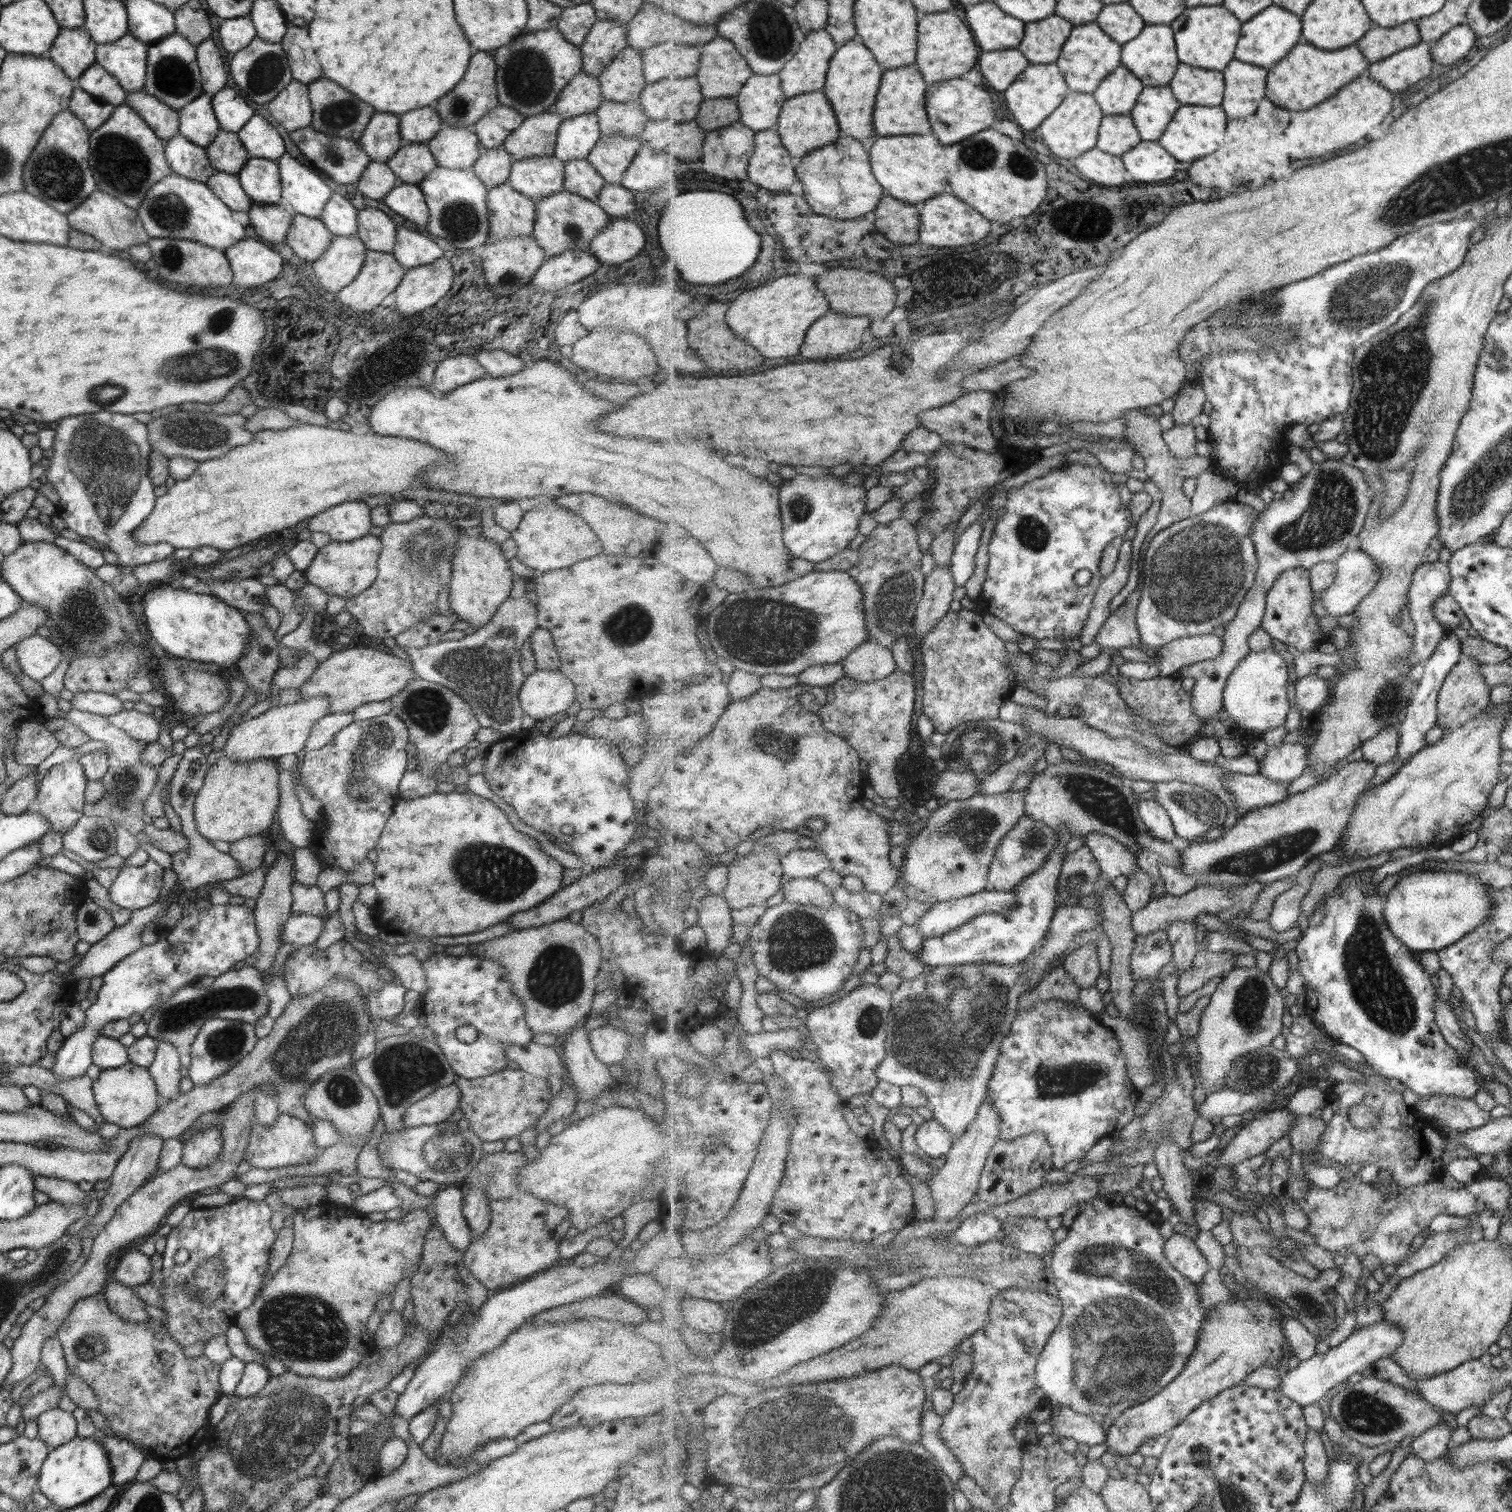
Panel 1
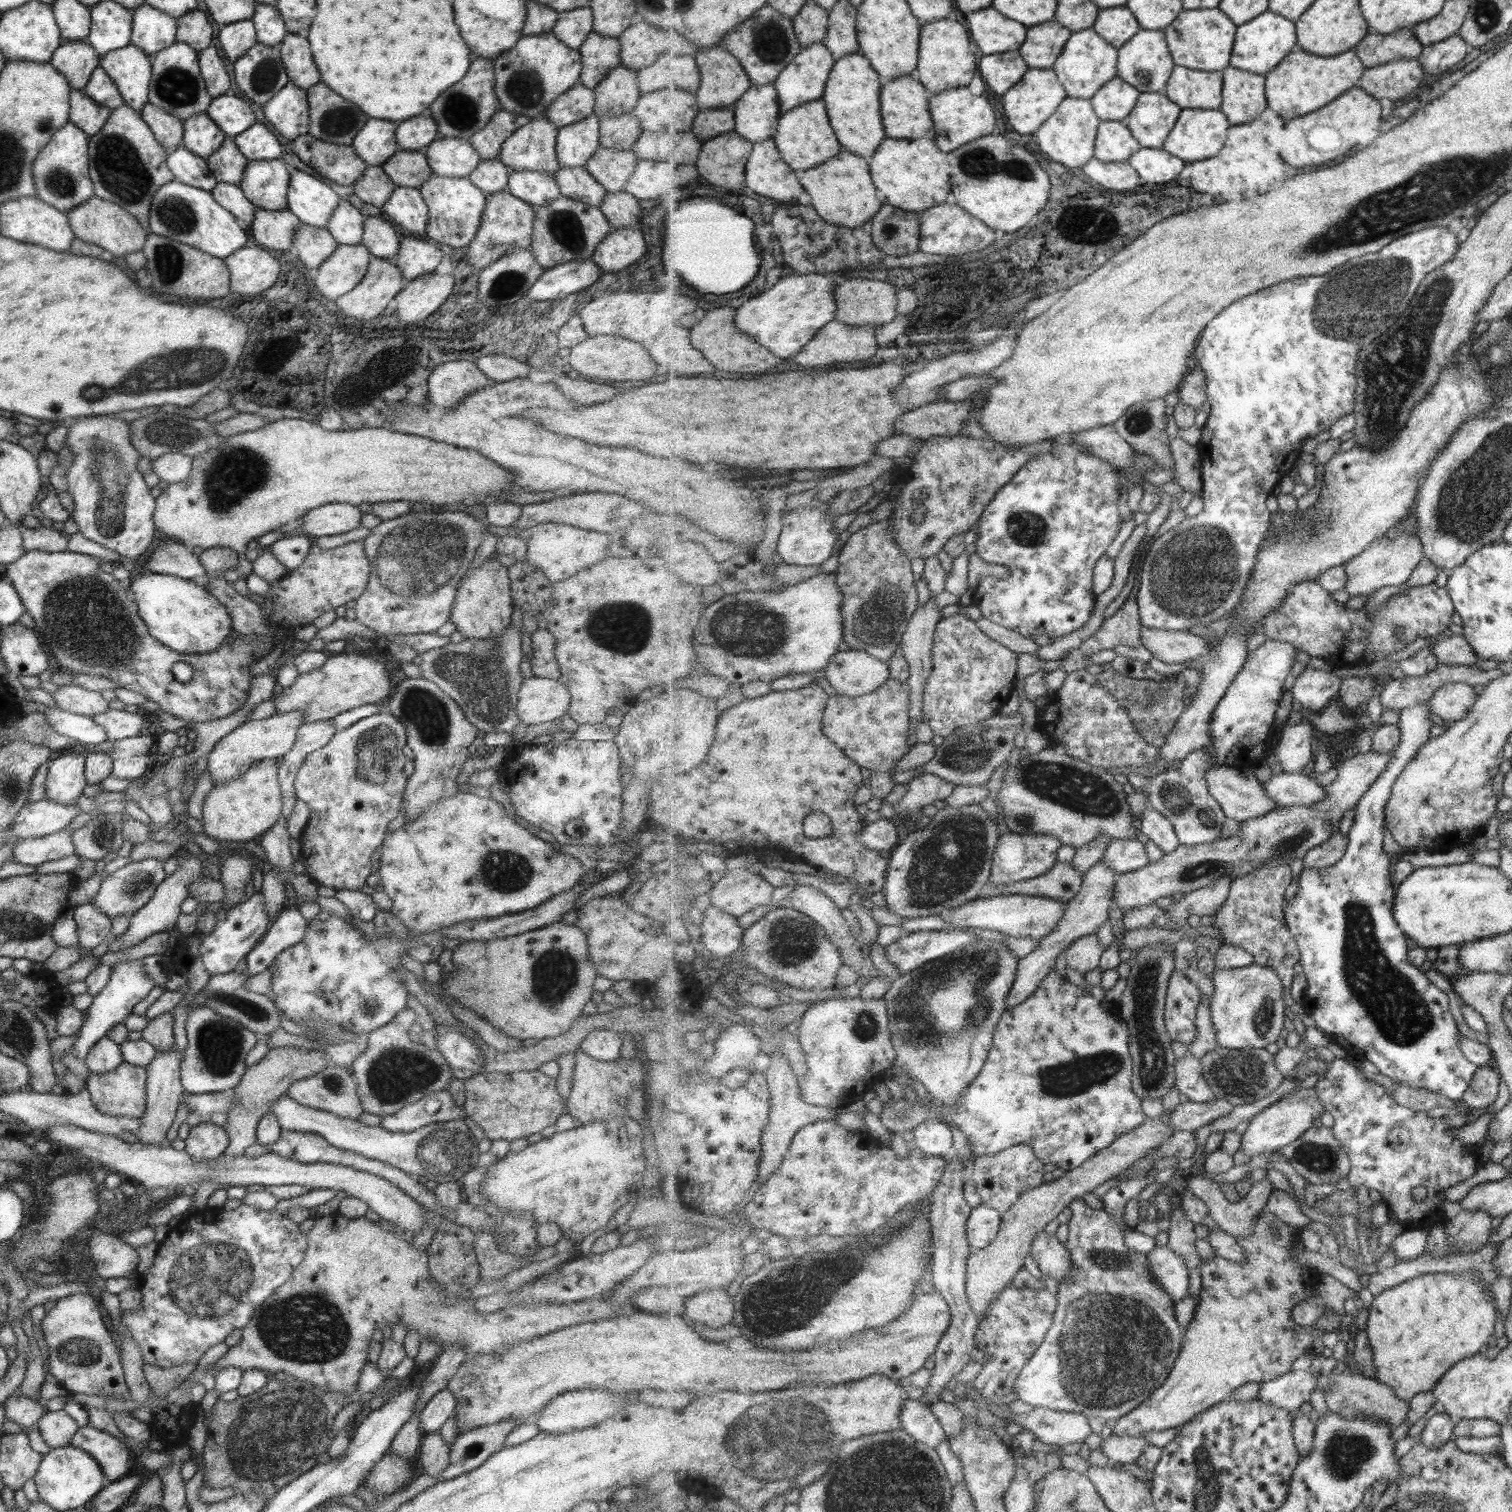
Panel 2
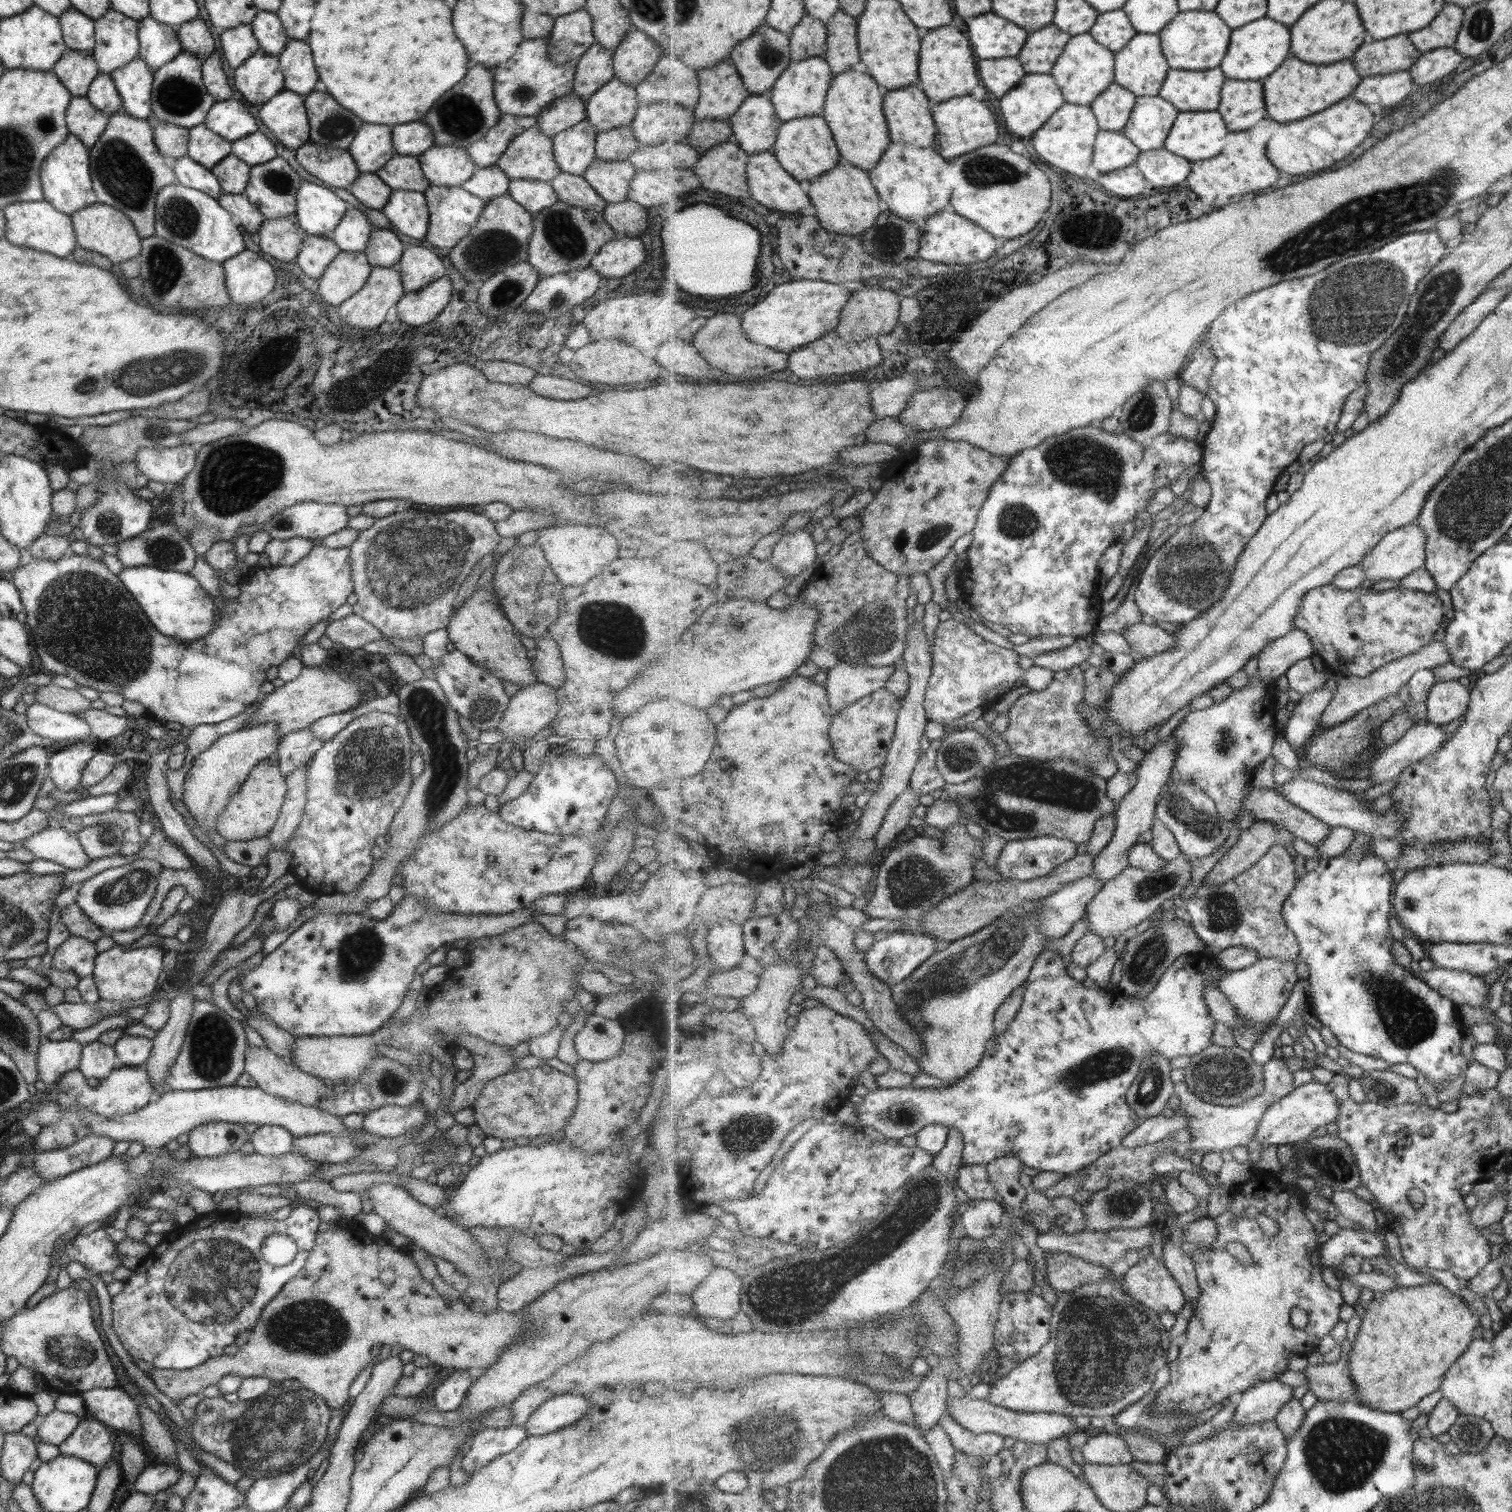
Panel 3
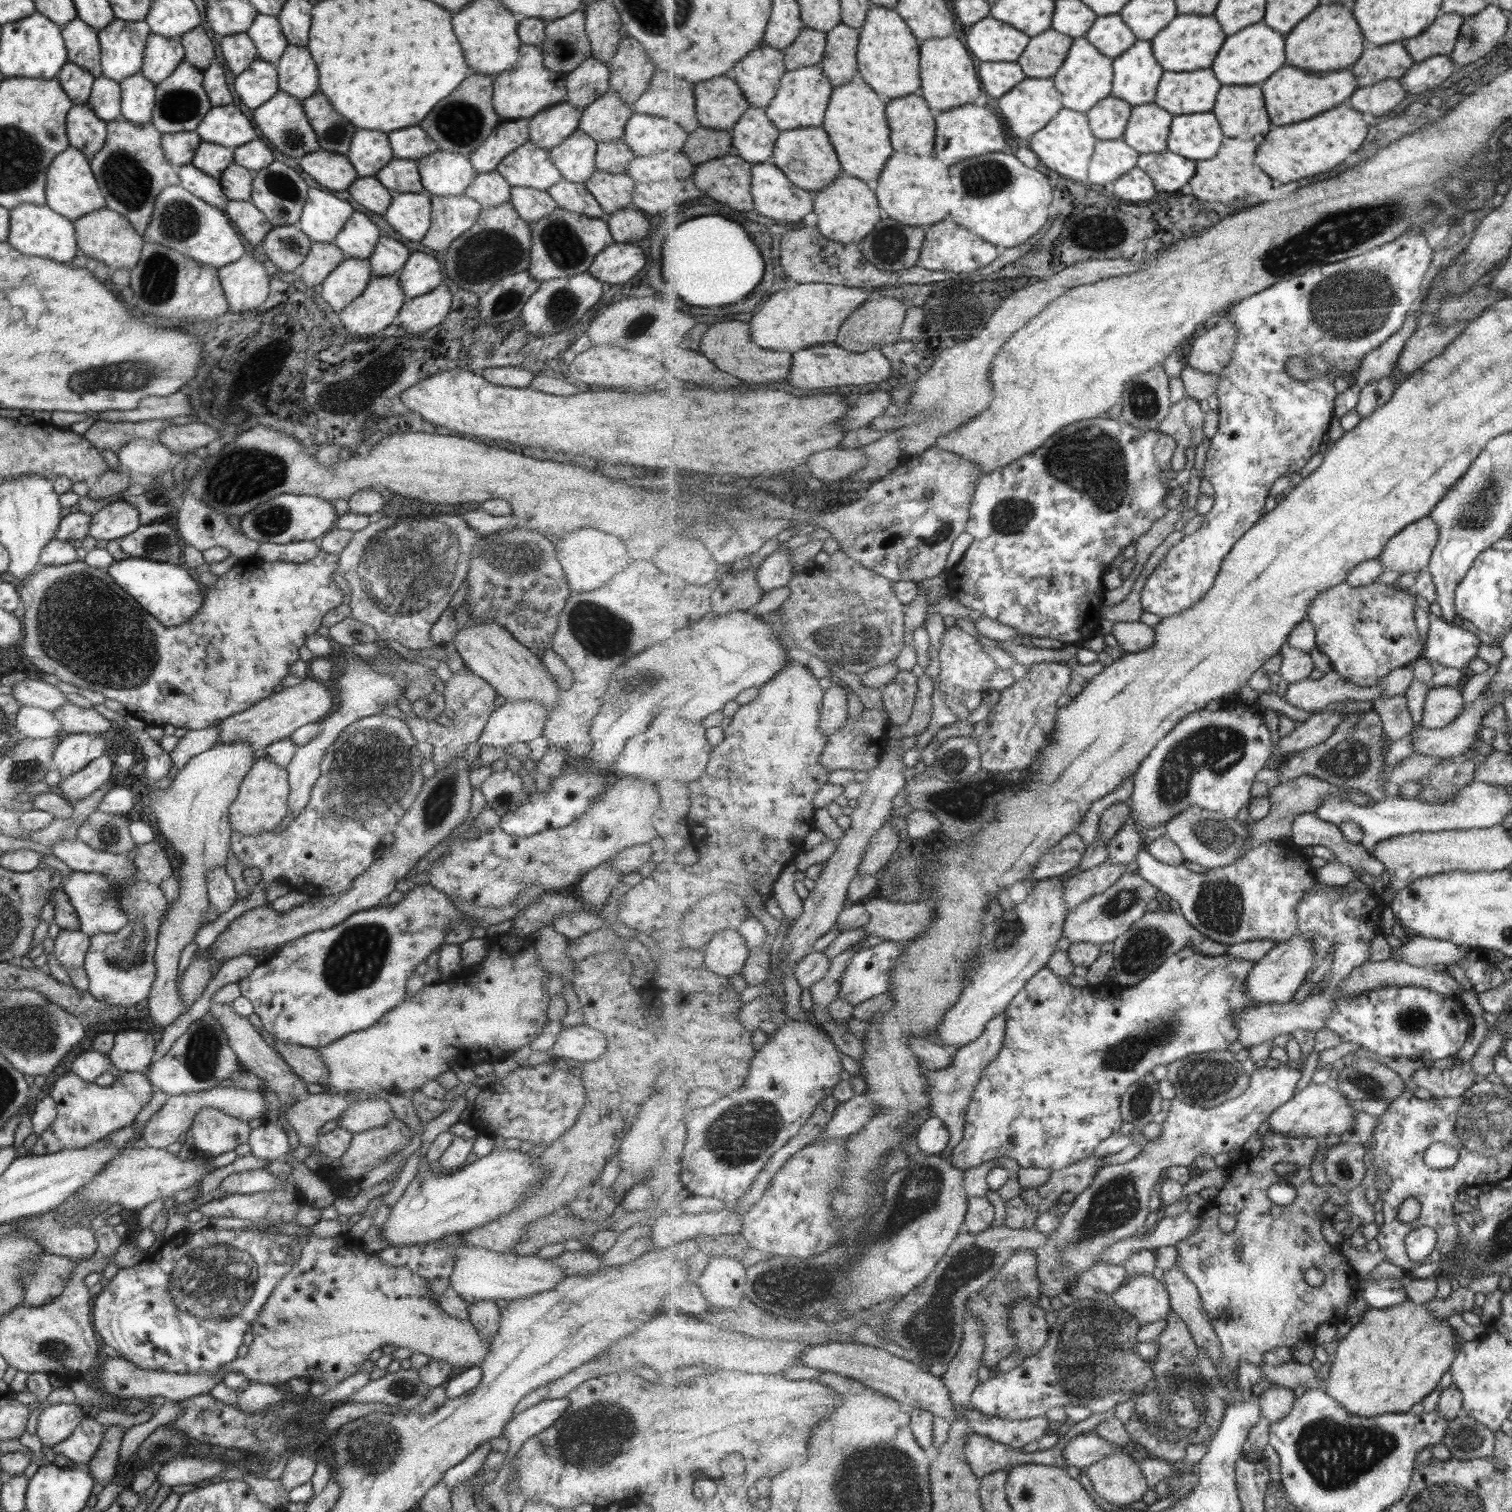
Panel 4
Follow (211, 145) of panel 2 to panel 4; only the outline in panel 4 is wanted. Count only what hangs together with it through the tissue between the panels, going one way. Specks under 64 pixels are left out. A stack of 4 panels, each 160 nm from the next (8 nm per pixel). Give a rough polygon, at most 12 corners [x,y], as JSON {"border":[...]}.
{"border":[[201,140],[190,163],[219,178],[232,149]]}

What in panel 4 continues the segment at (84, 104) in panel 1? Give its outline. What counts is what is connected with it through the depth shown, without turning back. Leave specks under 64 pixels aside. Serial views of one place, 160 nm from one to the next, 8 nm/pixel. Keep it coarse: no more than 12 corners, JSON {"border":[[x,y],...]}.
{"border":[[86,105],[66,116],[68,146],[90,161],[103,148],[106,123]]}

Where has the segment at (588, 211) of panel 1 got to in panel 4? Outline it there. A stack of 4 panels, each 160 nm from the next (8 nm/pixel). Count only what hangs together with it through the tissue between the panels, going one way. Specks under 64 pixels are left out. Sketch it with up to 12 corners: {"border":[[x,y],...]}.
{"border":[[561,208],[531,224],[526,271],[586,272],[614,243],[606,221]]}

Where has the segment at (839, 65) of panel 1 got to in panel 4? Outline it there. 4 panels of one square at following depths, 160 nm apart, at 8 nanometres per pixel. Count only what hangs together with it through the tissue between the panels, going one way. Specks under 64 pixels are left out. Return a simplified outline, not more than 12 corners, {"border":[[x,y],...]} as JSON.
{"border":[[833,90],[823,128],[842,168],[874,185],[892,158],[887,104]]}

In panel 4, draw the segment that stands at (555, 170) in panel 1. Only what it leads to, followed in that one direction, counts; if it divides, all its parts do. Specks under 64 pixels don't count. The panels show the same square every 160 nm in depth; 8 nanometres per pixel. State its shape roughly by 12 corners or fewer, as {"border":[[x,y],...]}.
{"border":[[510,187],[509,202],[528,225],[556,209],[546,191]]}

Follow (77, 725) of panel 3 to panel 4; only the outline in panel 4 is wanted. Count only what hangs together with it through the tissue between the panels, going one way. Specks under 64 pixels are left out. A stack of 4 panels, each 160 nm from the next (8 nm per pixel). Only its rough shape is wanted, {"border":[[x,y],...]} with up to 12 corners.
{"border":[[19,707],[15,728],[32,739],[55,737],[59,721],[39,707]]}

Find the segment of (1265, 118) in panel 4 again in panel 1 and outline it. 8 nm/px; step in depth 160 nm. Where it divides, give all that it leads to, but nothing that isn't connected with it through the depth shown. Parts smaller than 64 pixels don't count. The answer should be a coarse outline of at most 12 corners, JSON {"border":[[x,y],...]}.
{"border":[[1233,59],[1222,107],[1230,119],[1256,114],[1268,69]]}

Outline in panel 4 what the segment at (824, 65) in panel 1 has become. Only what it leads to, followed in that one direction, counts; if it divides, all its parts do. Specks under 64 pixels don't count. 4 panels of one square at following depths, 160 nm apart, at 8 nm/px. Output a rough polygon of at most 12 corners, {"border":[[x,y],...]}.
{"border":[[821,64],[787,70],[766,112],[781,132],[823,127]]}

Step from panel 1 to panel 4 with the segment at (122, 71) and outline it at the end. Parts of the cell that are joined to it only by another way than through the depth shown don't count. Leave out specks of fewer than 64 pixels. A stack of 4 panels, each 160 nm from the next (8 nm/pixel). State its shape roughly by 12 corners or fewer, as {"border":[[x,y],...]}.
{"border":[[139,72],[121,80],[120,119],[150,122],[155,86]]}

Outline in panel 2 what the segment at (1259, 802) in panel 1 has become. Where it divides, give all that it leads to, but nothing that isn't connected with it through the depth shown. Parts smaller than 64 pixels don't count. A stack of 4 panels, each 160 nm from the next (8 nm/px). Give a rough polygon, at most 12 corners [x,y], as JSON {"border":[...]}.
{"border":[[1304,773],[1273,774],[1263,783],[1279,806],[1315,806],[1325,786]]}

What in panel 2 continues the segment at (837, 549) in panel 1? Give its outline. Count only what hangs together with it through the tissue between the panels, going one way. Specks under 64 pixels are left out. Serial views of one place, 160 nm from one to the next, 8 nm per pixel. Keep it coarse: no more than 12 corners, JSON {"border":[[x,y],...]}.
{"border":[[799,507],[782,516],[777,551],[819,566],[839,540],[837,516]]}

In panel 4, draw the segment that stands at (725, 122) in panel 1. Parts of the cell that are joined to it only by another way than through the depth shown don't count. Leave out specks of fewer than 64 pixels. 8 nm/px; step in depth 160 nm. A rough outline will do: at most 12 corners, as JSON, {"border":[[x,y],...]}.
{"border":[[701,126],[683,151],[698,165],[732,154],[730,131]]}

